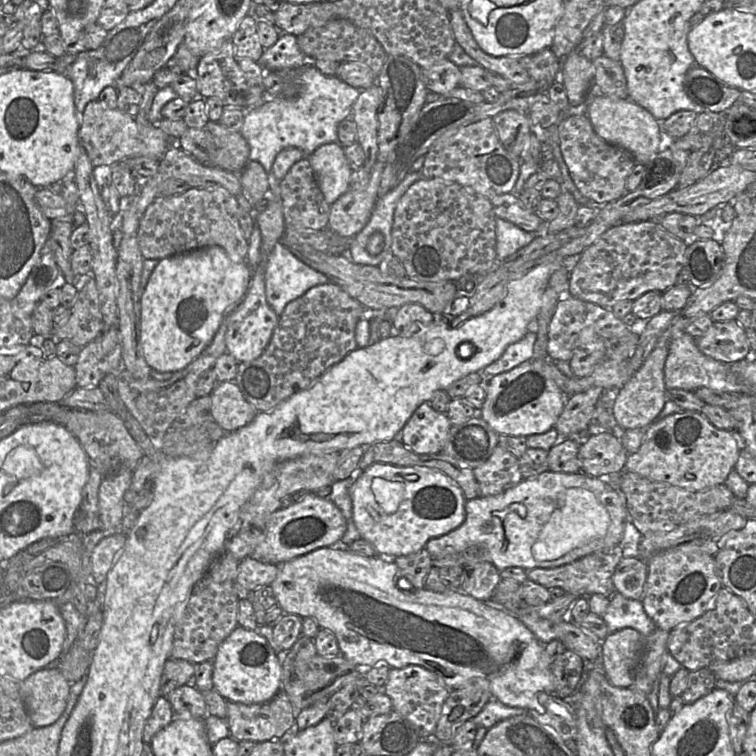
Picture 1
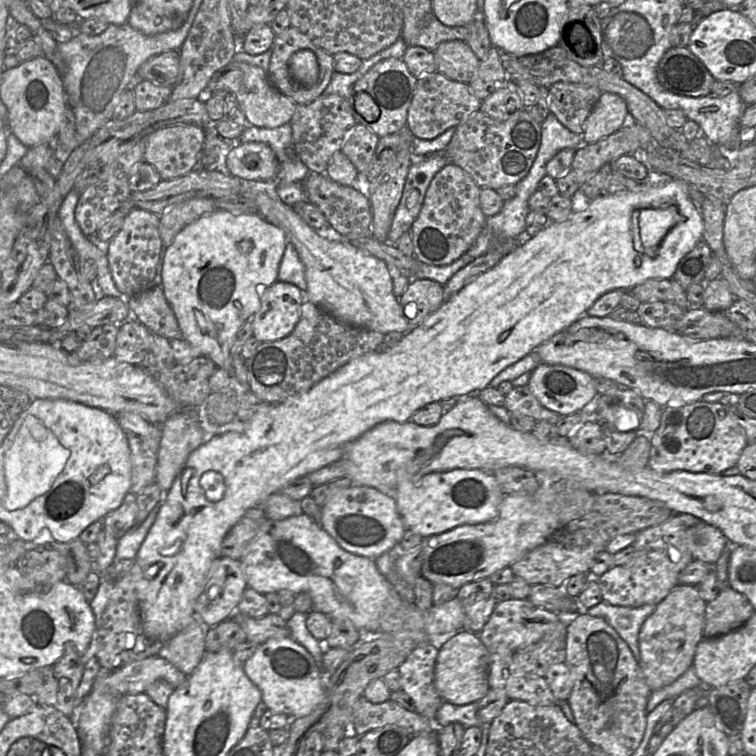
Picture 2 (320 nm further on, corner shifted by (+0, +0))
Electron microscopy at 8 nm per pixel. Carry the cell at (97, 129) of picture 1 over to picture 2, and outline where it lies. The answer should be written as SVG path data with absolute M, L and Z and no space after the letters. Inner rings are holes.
M194 125L160 128L145 136L144 161L159 174L161 180L182 177L197 168L205 130Z

